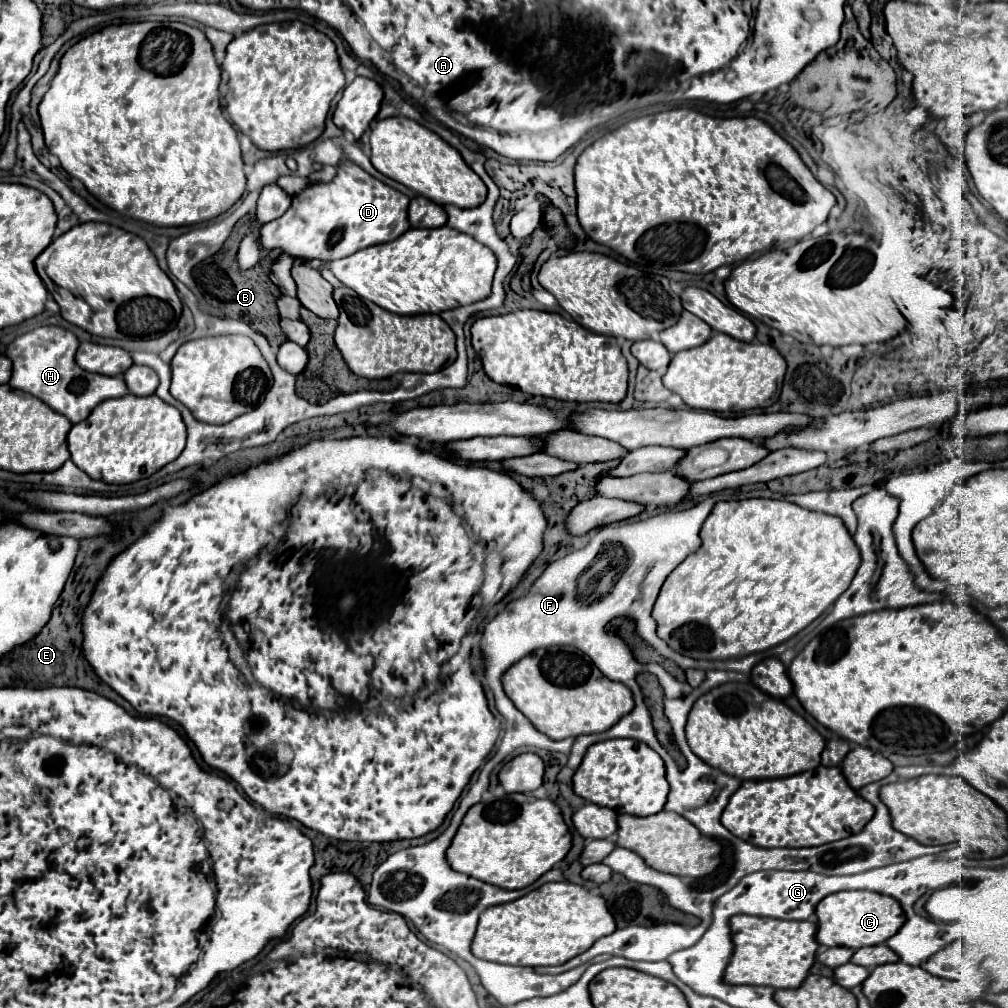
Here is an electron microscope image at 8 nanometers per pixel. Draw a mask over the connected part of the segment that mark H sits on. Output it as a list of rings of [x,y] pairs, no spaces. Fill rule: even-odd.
[[[40,326],[28,334],[22,334],[8,344],[4,352],[4,356],[8,356],[14,364],[10,386],[44,400],[54,412],[66,416],[72,424],[86,420],[100,402],[128,394],[128,388],[120,376],[104,376],[82,370],[74,360],[76,350],[78,338],[60,326]]]

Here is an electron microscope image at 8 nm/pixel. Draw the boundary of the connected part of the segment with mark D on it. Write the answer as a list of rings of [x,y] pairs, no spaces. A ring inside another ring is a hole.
[[[342,162],[338,174],[328,184],[312,184],[292,202],[292,208],[260,228],[260,246],[264,250],[282,250],[292,258],[332,262],[346,258],[362,248],[392,242],[410,228],[410,198],[384,182],[376,180],[360,166]]]

